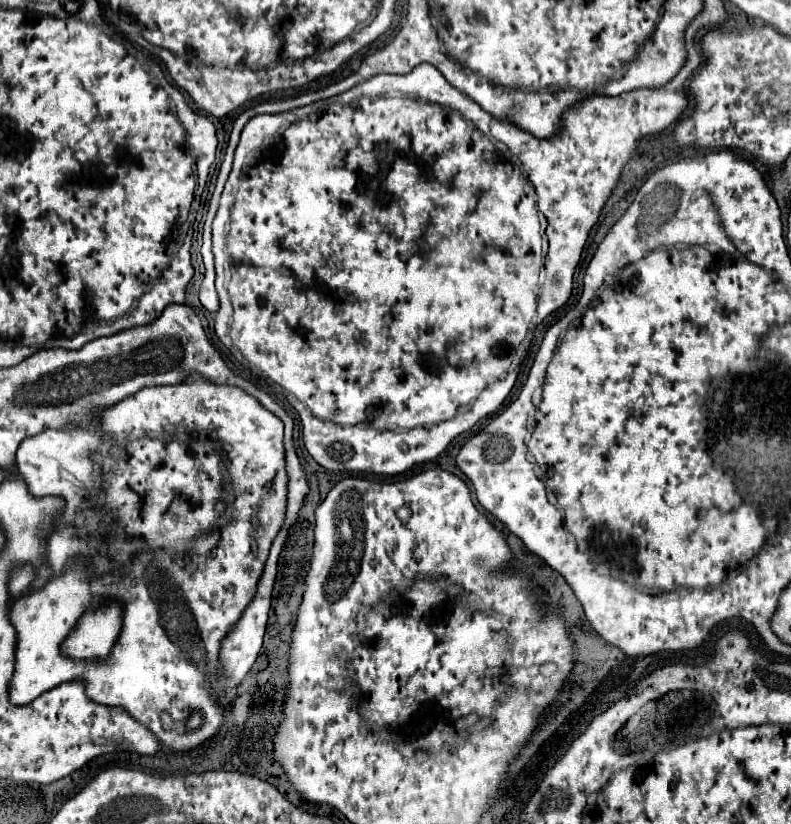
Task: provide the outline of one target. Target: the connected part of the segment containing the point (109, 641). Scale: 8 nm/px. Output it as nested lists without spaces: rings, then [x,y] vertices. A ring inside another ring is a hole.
[[[120,604],[86,612],[74,632],[64,640],[62,652],[72,658],[104,658],[110,654],[122,628]]]

